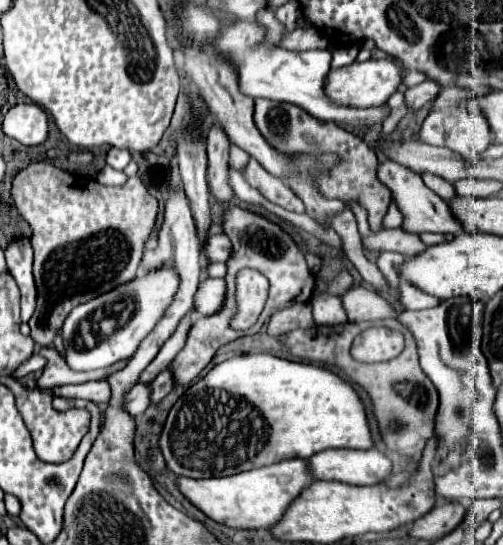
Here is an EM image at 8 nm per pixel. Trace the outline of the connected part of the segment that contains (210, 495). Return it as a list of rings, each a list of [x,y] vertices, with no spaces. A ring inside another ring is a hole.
[[[286,459],[282,463],[274,463],[268,467],[252,469],[246,473],[230,475],[230,477],[212,477],[212,479],[186,479],[178,477],[180,491],[208,517],[228,527],[238,529],[270,529],[274,527],[286,513],[288,505],[314,483],[312,469],[306,459]]]

